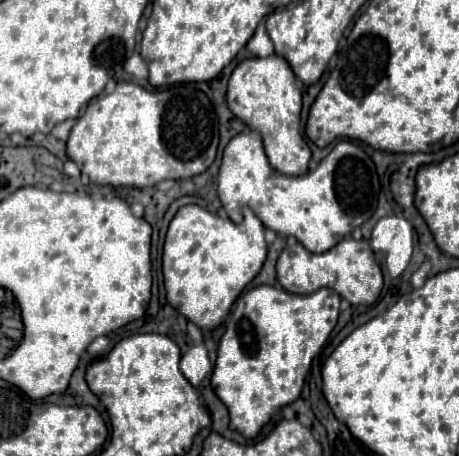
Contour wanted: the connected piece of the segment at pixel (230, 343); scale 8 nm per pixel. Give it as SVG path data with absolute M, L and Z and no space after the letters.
M269 285L249 289L237 299L225 323L225 333L219 341L217 361L211 377L211 385L217 397L229 409L231 429L239 431L245 439L253 439L281 407L293 403L301 395L311 361L317 357L337 323L339 301L339 295L331 289L319 289L311 295L293 295Z

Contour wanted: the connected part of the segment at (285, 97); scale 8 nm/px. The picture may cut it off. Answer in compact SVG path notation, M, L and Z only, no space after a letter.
M269 55L265 59L241 61L227 87L227 105L231 113L247 127L255 129L263 137L265 153L271 167L283 175L297 177L309 169L311 149L301 135L301 91L297 89L295 75L283 57Z

